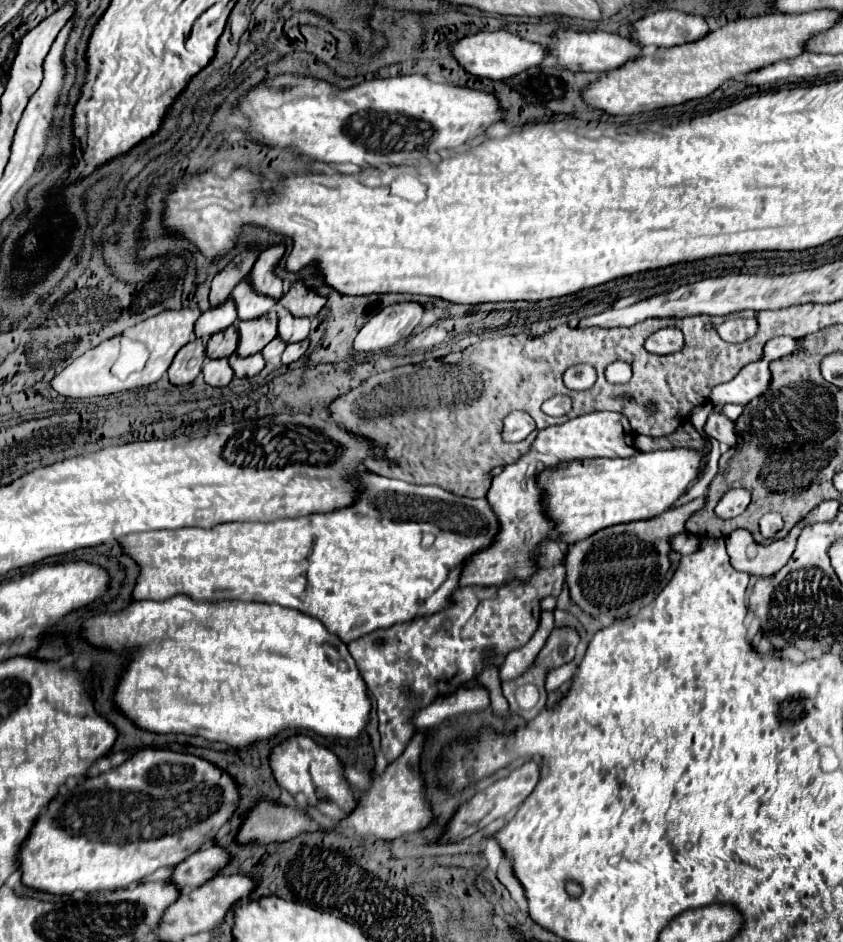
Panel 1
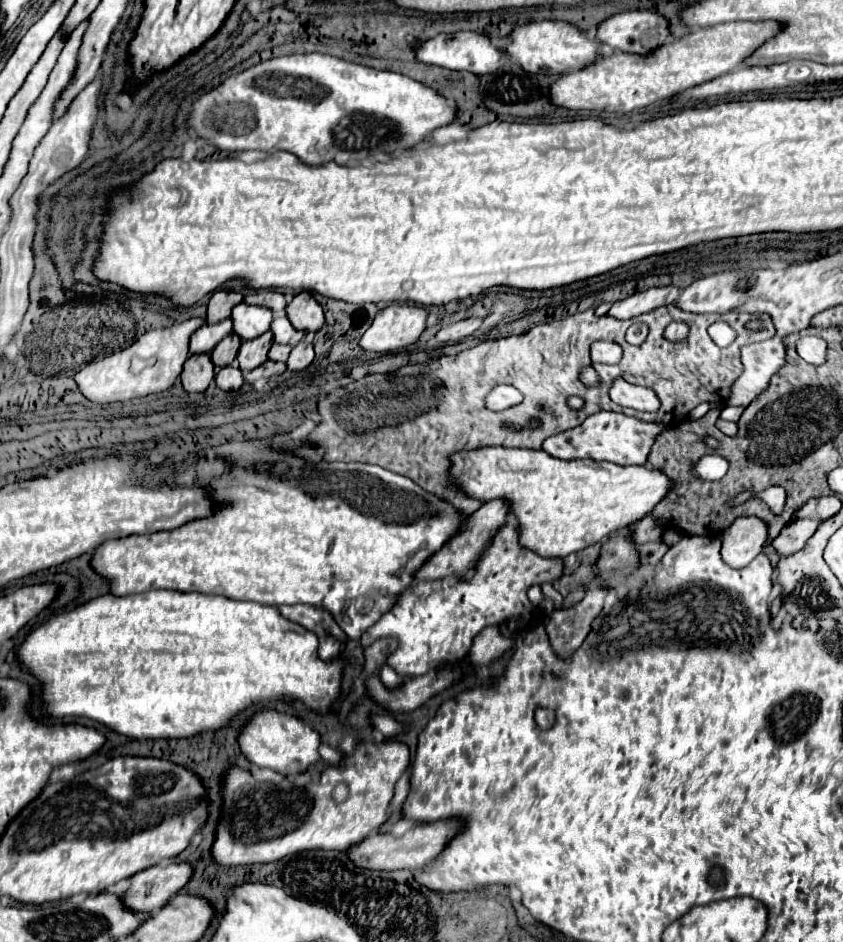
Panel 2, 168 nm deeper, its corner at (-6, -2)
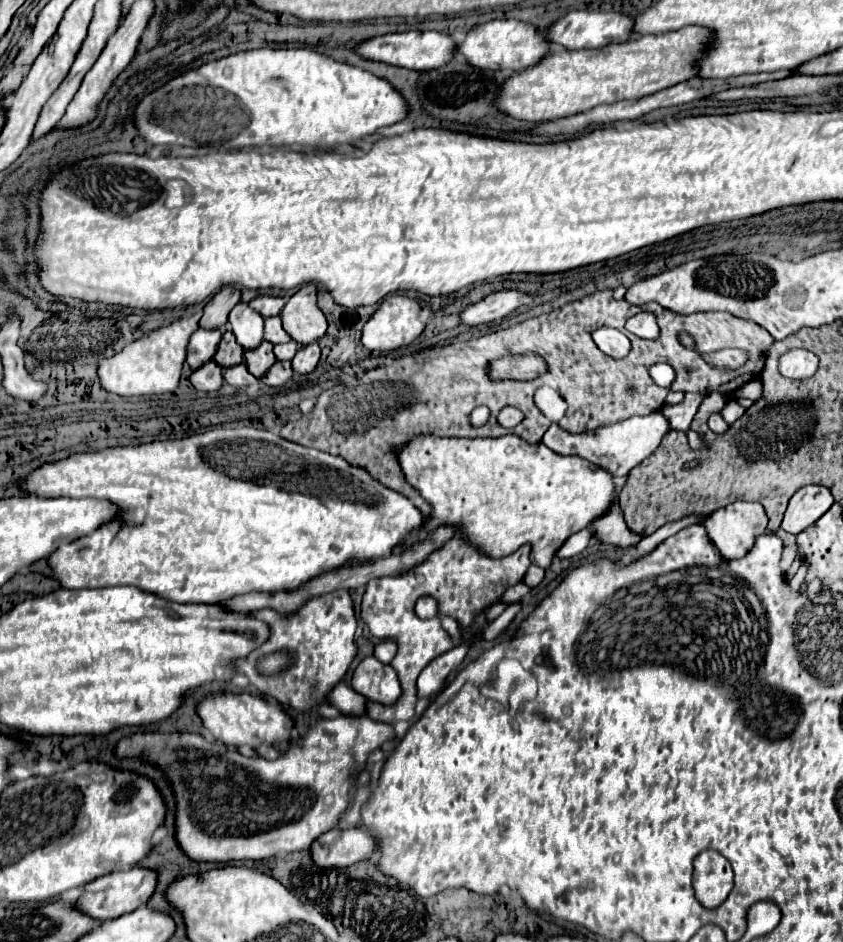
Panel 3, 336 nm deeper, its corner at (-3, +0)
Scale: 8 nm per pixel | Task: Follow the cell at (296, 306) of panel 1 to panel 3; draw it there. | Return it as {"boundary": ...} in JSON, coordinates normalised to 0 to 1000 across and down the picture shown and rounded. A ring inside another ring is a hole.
{"boundary":[[[362,301],[345,314],[333,331],[333,340],[340,355],[359,367],[378,361],[388,352],[388,340],[376,325],[374,301]]]}

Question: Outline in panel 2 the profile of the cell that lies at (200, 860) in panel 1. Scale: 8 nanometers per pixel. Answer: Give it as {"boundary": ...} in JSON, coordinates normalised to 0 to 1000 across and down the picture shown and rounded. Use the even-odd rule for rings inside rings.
{"boundary":[[[223,915],[180,919],[157,932],[157,941],[145,949],[145,955],[161,968],[190,966],[225,936],[228,930],[230,921]]]}

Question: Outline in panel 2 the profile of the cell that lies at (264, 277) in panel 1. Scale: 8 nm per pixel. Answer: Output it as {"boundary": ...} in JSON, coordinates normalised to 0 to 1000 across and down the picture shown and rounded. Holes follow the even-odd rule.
{"boundary":[[[299,310],[299,312],[289,314],[289,321],[316,325],[323,329],[335,329],[339,325],[337,312],[332,312],[332,310]]]}

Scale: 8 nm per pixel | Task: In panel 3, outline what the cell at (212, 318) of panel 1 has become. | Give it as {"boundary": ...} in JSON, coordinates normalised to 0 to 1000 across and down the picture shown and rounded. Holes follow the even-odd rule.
{"boundary":[[[236,348],[227,357],[227,363],[224,363],[224,369],[222,369],[222,386],[227,389],[227,393],[234,393],[243,384],[253,382],[260,361],[262,361],[260,350],[241,350],[241,348]]]}

